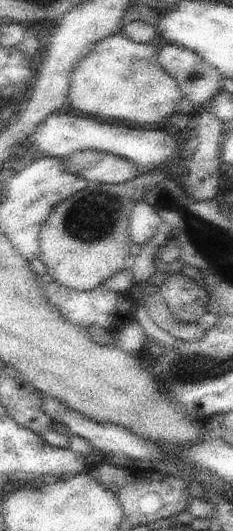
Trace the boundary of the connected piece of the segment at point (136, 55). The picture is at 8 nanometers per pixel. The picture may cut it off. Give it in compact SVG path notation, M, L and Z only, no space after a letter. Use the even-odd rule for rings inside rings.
M122 30L109 36L80 63L72 73L70 81L69 105L84 116L112 119L112 121L130 121L138 125L158 125L168 121L169 117L178 111L178 104L184 98L178 83L171 77L159 63L160 42L140 44L131 41Z

